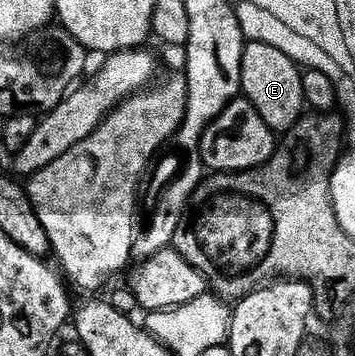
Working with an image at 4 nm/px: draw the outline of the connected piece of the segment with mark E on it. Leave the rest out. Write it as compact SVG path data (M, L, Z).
M263 41L246 42L241 54L241 95L263 117L263 121L274 133L284 133L303 114L301 98L301 71L287 53L267 45Z

